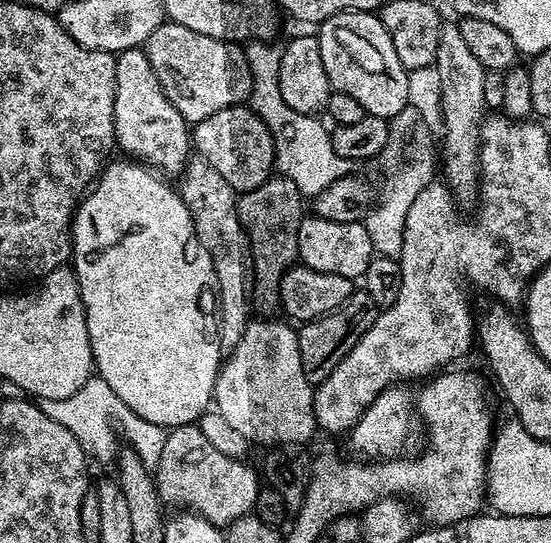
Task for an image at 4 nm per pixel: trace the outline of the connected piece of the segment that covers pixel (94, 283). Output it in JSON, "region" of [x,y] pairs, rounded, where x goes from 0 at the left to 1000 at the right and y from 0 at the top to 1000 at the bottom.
{"region":[[[205,295],[192,304],[191,311],[183,315],[172,341],[156,355],[154,363],[149,365],[147,374],[140,378],[140,389],[132,392],[129,488],[140,510],[143,538],[151,545],[151,567],[158,582],[158,619],[165,626],[169,670],[180,694],[187,700],[194,700],[194,715],[201,715],[201,722],[209,722],[209,729],[216,729],[216,737],[223,737],[223,744],[230,744],[230,751],[238,751],[238,759],[245,759],[245,766],[252,766],[260,773],[274,773],[274,781],[289,781],[301,788],[312,788],[316,785],[348,785],[363,772],[365,764],[370,762],[374,755],[381,753],[387,738],[387,709],[394,698],[394,683],[399,681],[405,665],[405,646],[401,641],[401,628],[397,626],[397,611],[394,610],[394,510],[390,508],[390,494],[387,492],[383,471],[376,471],[376,457],[368,457],[368,449],[354,427],[354,413],[347,405],[347,390],[339,390],[339,376],[332,376],[327,355],[323,355],[316,344],[312,350],[312,346],[299,337],[305,333],[301,333],[294,322],[256,304],[256,300],[240,295],[220,297],[227,298],[211,298],[211,295]]]}

